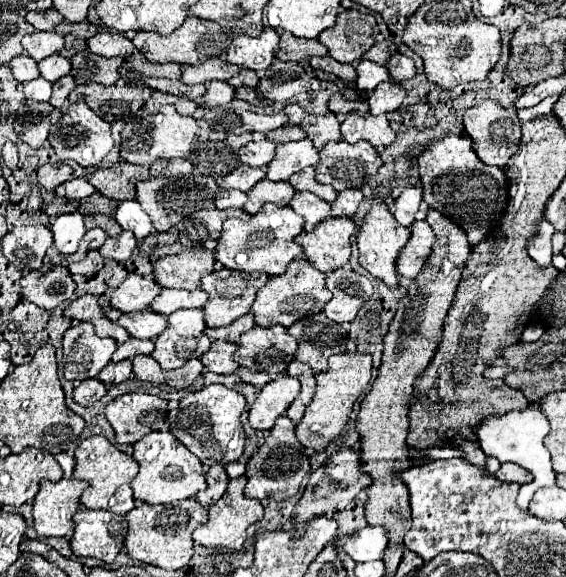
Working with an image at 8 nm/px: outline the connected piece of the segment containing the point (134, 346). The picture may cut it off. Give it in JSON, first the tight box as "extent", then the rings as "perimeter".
{"extent":[113,337,153,363],"perimeter":[[[129,337],[125,343],[121,343],[117,347],[117,351],[113,353],[113,363],[119,363],[123,359],[133,359],[135,355],[149,355],[153,351],[153,341],[151,339],[133,339]]]}

